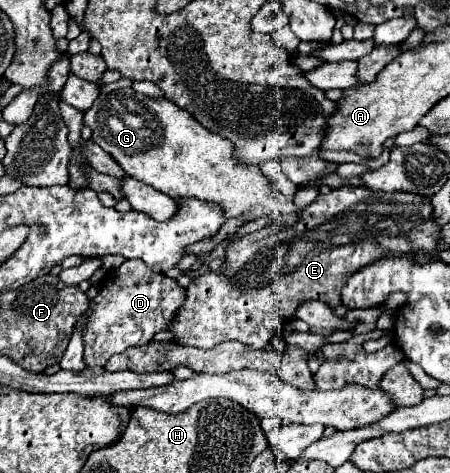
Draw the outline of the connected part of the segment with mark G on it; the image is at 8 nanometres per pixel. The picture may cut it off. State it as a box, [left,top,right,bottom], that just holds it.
[85,88,297,228]

